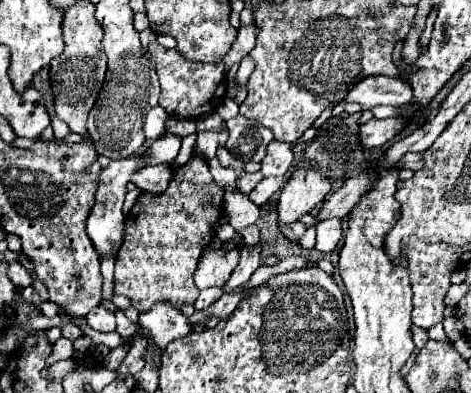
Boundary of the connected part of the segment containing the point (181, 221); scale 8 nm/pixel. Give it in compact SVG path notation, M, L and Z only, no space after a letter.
M190 158L188 164L184 164L182 168L174 164L170 164L170 168L174 170L172 172L174 178L168 190L160 196L142 194L138 202L132 206L130 214L126 216L124 246L120 248L120 254L116 256L114 292L126 296L132 302L132 306L138 308L140 312L148 312L156 302L170 302L176 308L196 302L200 290L196 290L192 276L204 248L212 242L222 218L224 190L212 180L206 162L196 162L196 158Z

